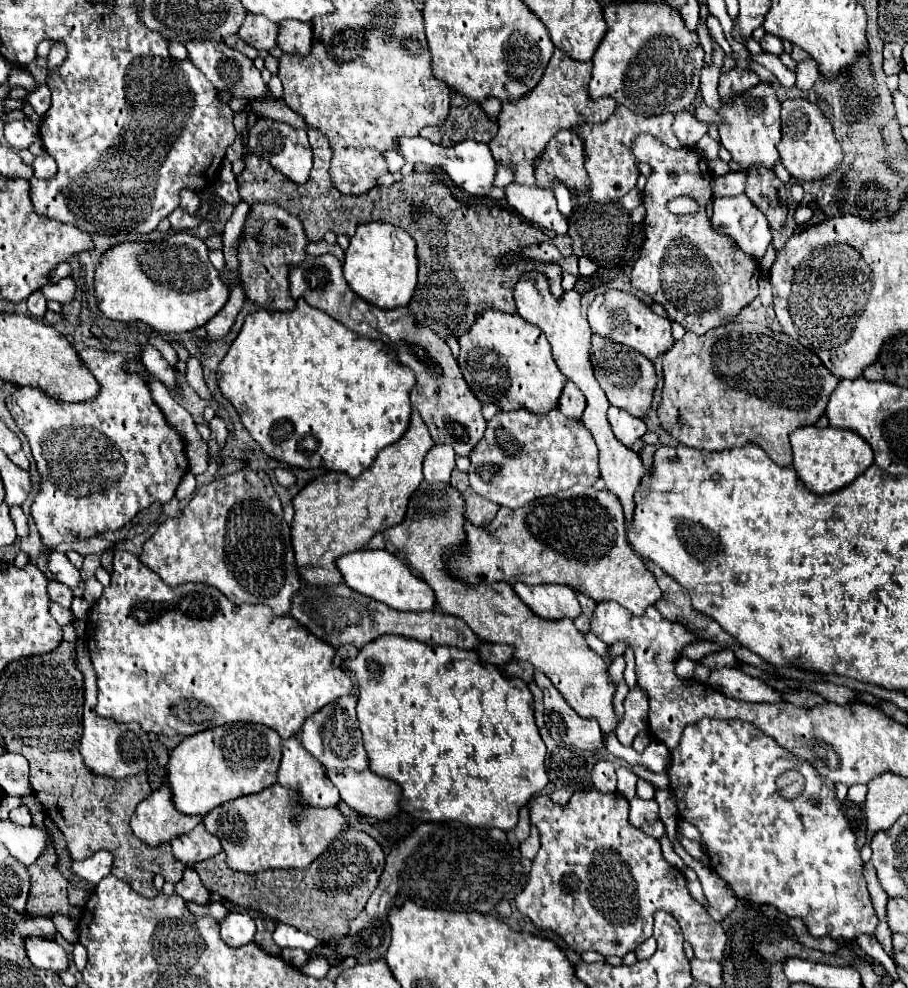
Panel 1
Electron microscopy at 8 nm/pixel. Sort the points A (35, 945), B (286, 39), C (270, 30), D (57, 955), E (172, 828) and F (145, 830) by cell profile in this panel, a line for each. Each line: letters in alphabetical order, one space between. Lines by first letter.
A D
B
C
E F

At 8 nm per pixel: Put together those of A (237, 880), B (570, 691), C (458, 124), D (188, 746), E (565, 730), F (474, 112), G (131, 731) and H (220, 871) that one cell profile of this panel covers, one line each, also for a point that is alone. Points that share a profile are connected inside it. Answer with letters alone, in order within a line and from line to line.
A H
B
C F
D
E
G

